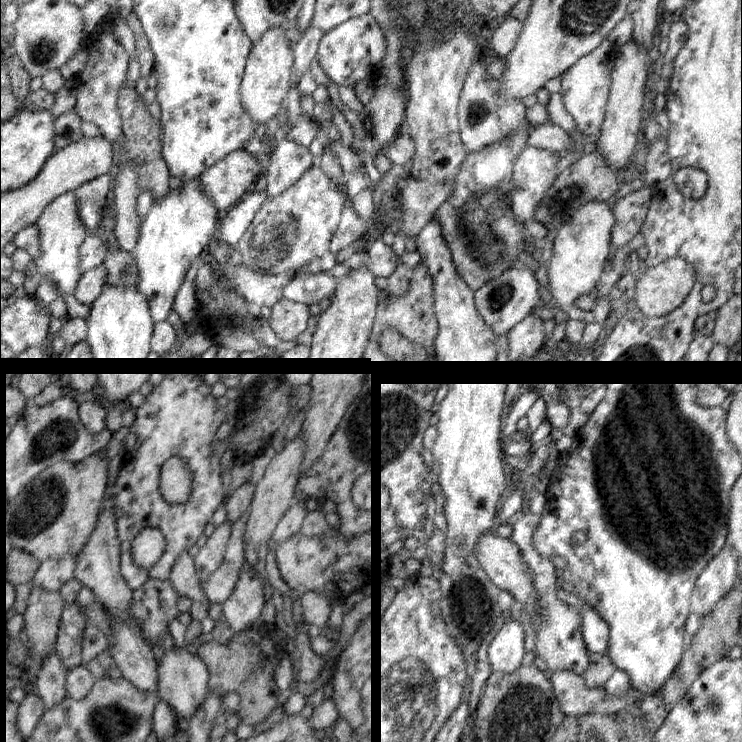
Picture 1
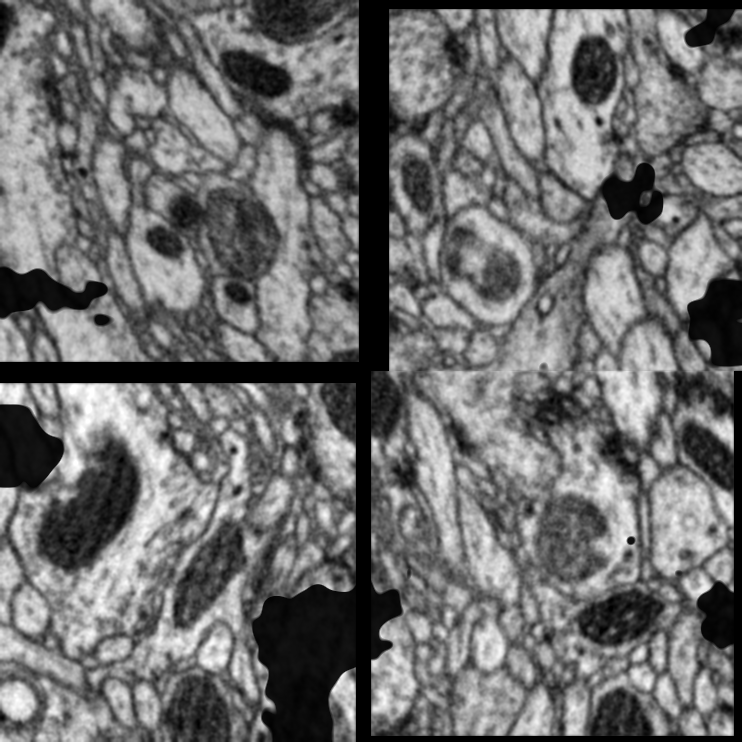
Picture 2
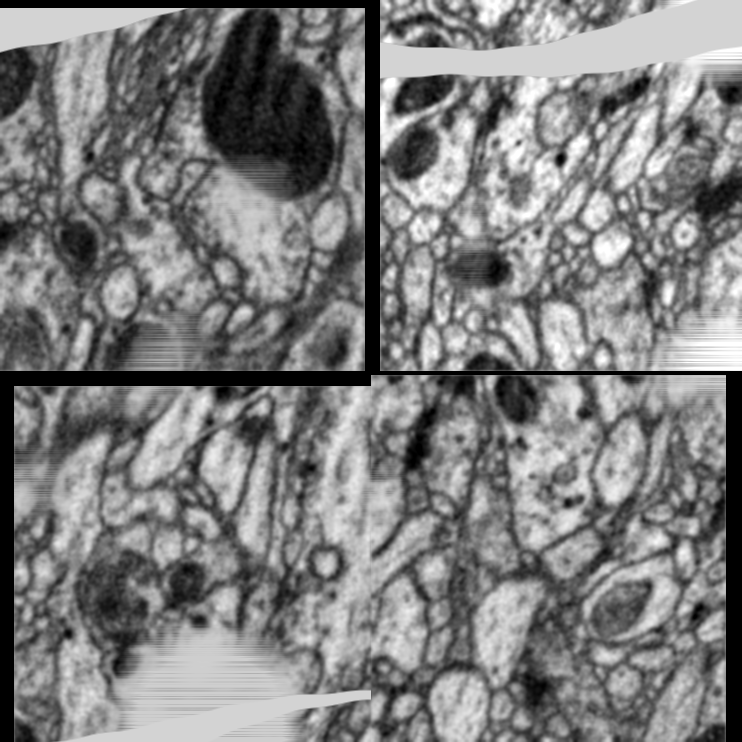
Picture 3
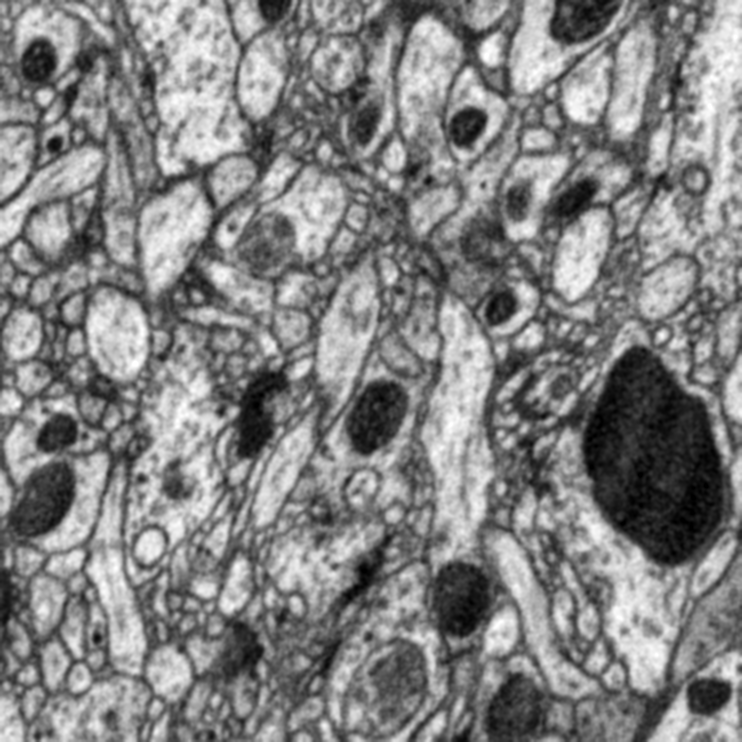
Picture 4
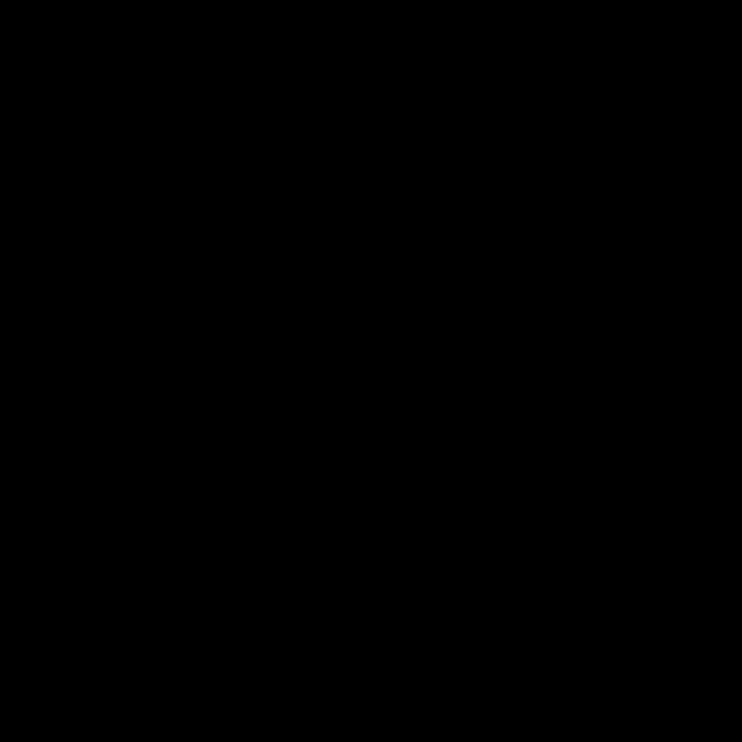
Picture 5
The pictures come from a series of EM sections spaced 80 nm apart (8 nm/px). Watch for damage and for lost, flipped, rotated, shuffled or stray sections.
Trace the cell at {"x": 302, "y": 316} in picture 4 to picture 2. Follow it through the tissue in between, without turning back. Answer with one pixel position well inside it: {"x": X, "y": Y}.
{"x": 481, "y": 350}

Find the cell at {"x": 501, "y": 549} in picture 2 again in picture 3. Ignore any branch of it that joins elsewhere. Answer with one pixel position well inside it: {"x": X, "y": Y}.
{"x": 626, "y": 167}

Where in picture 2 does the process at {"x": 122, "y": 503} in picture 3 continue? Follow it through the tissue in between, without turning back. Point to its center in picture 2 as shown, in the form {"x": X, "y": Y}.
{"x": 175, "y": 151}

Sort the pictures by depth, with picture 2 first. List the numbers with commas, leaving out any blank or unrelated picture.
2, 3, 1, 4

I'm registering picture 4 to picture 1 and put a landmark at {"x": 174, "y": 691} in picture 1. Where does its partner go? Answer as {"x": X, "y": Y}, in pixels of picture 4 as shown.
{"x": 166, "y": 688}

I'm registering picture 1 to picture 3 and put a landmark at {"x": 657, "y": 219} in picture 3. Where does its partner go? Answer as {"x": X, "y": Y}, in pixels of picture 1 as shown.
{"x": 288, "y": 595}

